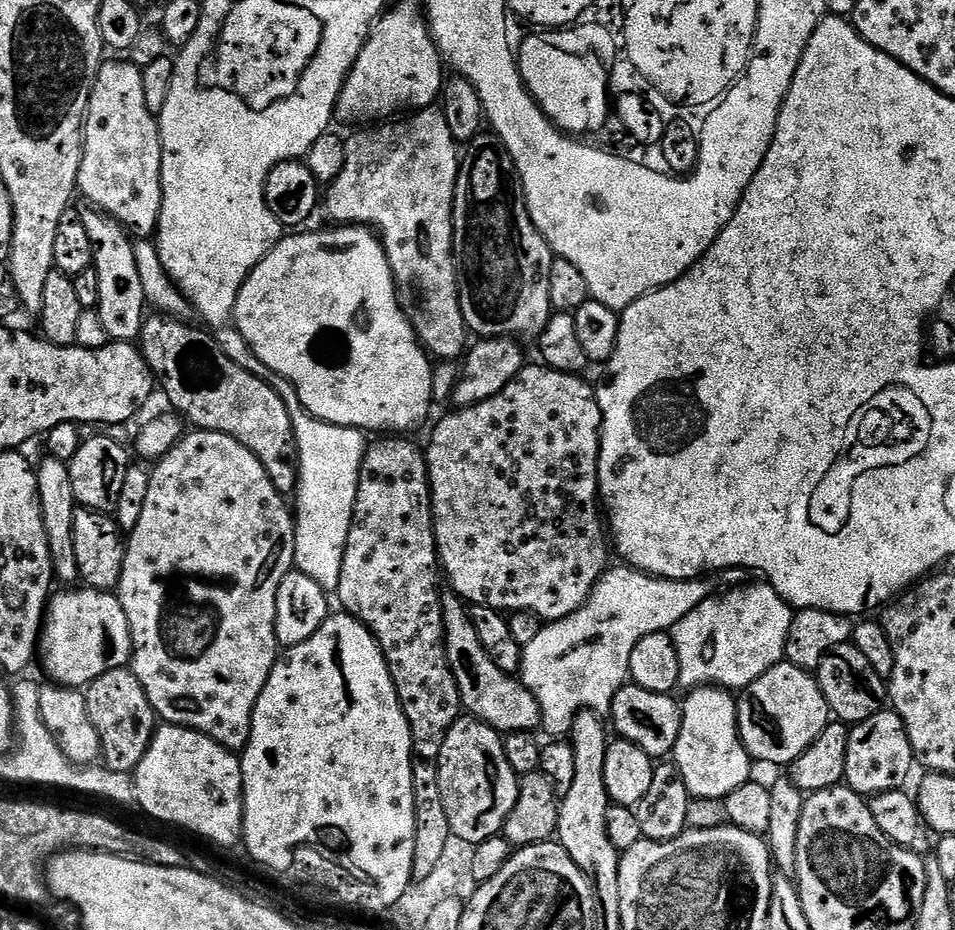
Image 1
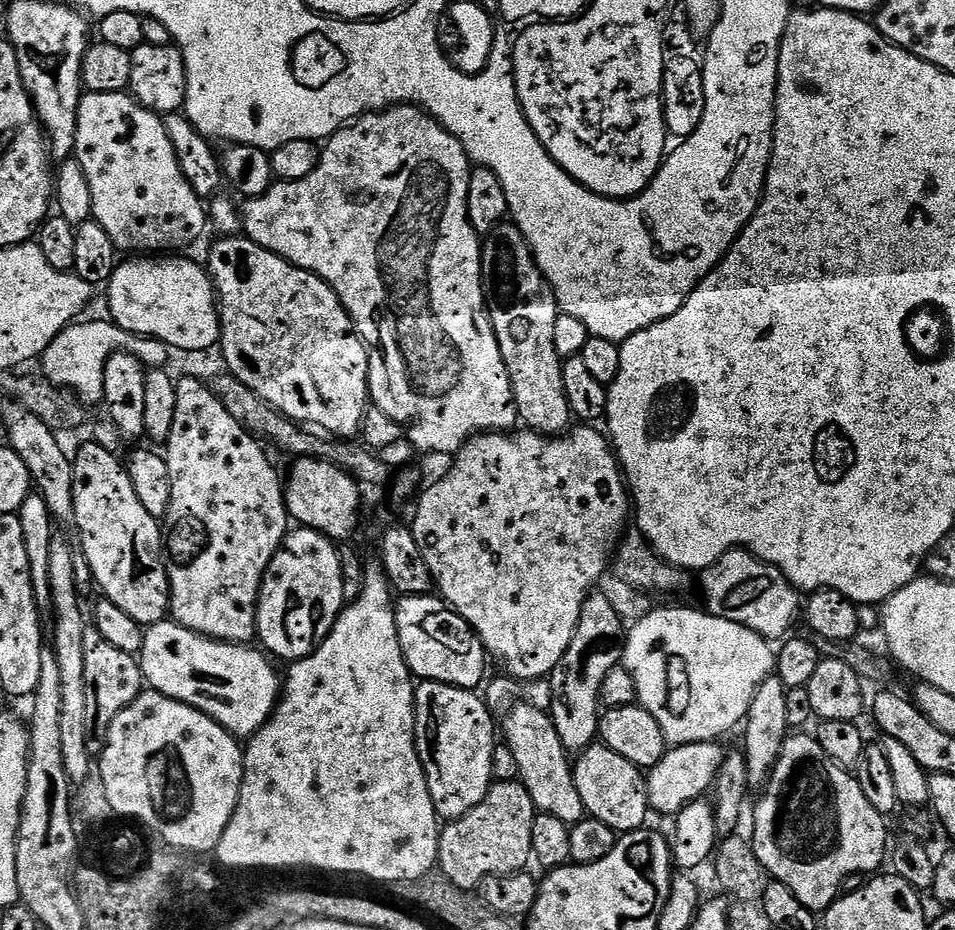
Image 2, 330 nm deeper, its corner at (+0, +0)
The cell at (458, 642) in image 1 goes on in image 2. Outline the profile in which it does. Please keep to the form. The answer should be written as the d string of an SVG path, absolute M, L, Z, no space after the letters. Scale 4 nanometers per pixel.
M516 702L511 706L513 708L504 716L504 724L502 720L502 740L510 750L514 750L520 771L519 783L530 794L537 813L554 814L554 818L562 818L562 822L569 826L577 824L585 819L584 803L572 777L570 753L562 738L558 738L551 715L533 704Z

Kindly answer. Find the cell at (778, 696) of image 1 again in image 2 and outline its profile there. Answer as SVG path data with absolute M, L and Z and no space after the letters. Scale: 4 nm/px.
M707 740L693 744L678 744L669 747L658 763L647 773L648 802L653 813L661 812L668 818L675 817L690 802L701 799L704 791L716 783L720 767L724 762L726 748L723 743Z

